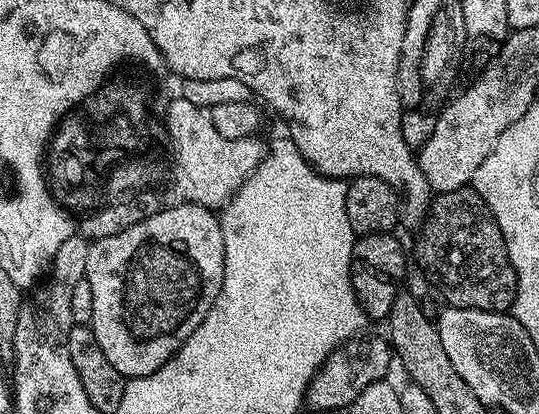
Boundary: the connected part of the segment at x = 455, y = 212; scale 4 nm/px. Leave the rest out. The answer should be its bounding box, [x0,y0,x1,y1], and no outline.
[418,186,518,312]

